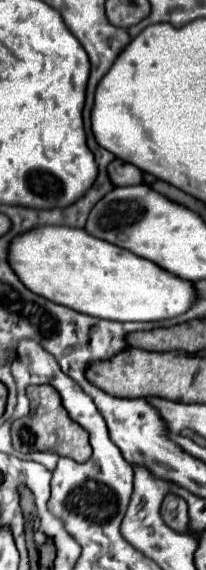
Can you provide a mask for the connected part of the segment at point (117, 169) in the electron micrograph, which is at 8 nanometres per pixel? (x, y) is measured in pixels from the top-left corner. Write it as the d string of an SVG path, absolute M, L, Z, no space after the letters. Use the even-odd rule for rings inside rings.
M114 159L108 165L108 177L114 187L126 187L126 185L140 185L142 183L142 171L130 163L124 163L120 159Z

